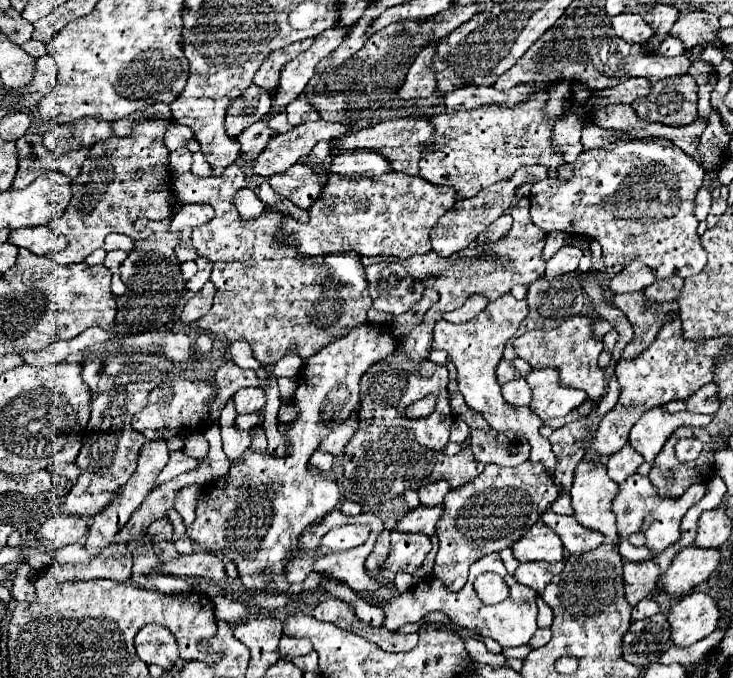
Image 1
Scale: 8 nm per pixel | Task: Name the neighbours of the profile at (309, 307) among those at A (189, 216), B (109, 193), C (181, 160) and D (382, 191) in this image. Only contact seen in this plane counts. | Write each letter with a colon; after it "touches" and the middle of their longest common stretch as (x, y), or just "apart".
A: touches (201, 203)
B: touches (173, 188)
C: touches (182, 172)
D: touches (312, 255)

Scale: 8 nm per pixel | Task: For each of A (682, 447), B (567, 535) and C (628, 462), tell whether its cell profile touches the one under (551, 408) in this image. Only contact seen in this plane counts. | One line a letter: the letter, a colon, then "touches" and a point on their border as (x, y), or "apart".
A: apart
B: apart
C: apart

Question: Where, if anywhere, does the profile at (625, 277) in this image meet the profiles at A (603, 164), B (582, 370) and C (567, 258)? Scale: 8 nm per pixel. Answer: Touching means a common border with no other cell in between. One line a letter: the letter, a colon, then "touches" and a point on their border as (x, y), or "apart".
A: touches (642, 261)
B: apart
C: apart

